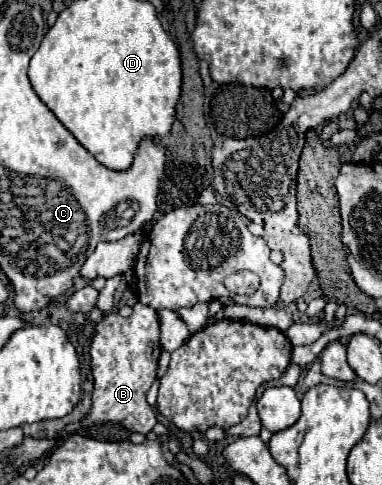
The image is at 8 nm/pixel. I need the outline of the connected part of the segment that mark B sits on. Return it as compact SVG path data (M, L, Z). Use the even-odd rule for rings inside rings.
M136 304L134 314L130 318L122 318L112 312L102 318L96 328L96 336L90 348L90 368L94 376L94 394L92 394L92 410L80 422L68 424L64 432L76 432L80 428L92 424L122 424L128 432L148 434L156 426L156 414L146 402L146 392L150 390L160 356L160 326L158 314L154 308L146 304Z

